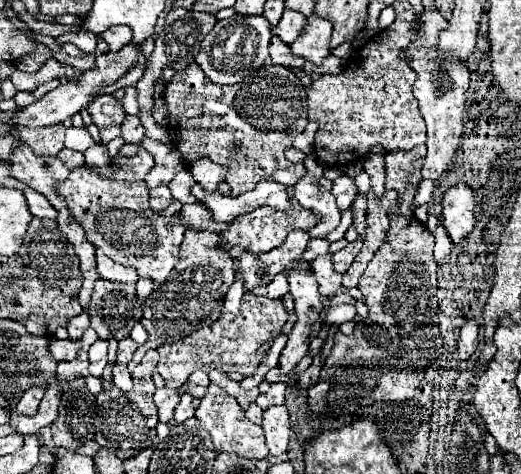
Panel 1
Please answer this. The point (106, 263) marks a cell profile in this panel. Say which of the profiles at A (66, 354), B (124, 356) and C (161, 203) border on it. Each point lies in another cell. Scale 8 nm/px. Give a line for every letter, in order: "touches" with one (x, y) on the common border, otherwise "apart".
A: apart
B: apart
C: apart

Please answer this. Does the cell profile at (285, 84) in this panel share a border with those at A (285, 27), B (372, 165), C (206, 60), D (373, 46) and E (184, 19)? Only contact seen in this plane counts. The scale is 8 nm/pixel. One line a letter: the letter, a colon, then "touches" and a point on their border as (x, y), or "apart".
A: apart
B: apart
C: touches (223, 84)
D: touches (307, 106)
E: touches (186, 66)

